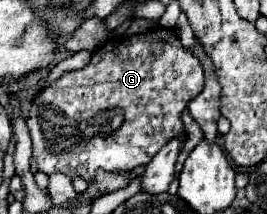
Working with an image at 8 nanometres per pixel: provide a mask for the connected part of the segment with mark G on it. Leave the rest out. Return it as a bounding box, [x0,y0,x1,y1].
[26,26,204,184]

